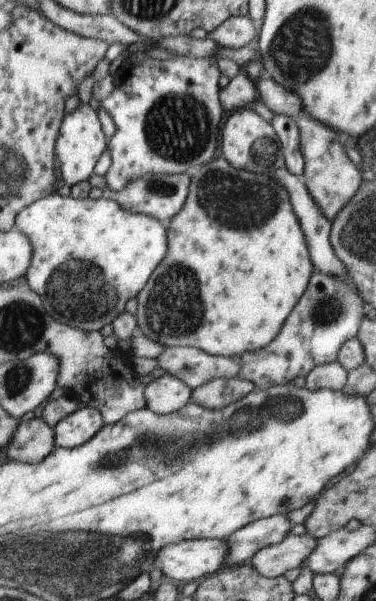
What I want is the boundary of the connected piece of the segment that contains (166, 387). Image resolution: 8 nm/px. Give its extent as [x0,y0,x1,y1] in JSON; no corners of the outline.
[144,374,192,414]

